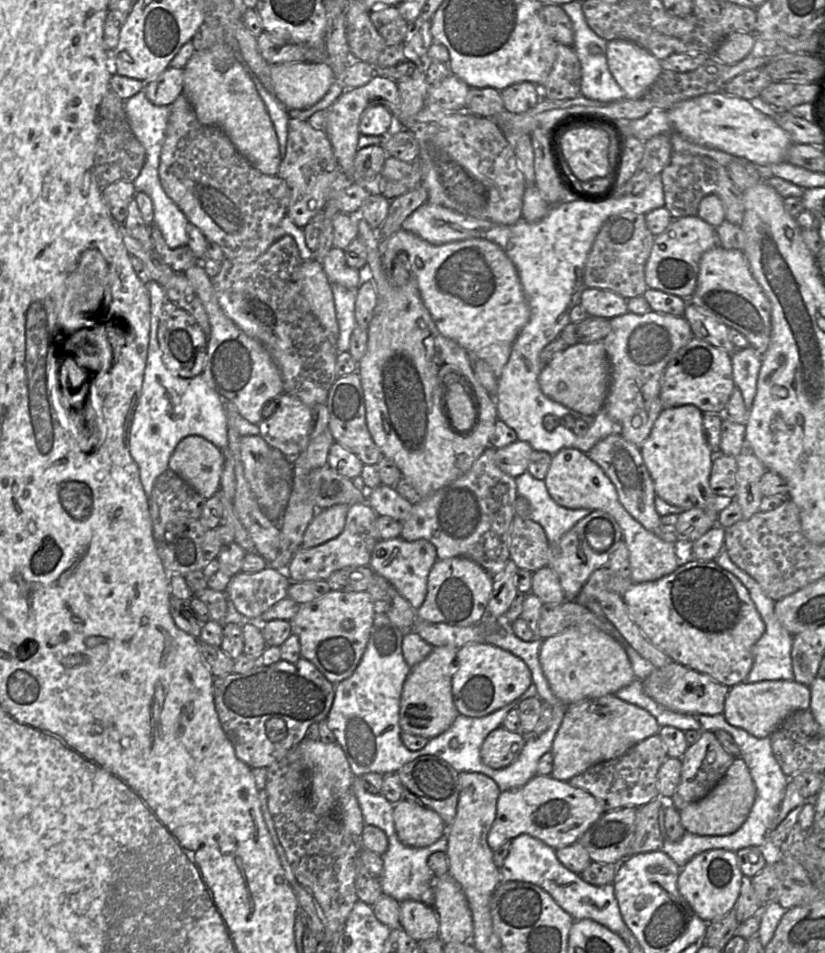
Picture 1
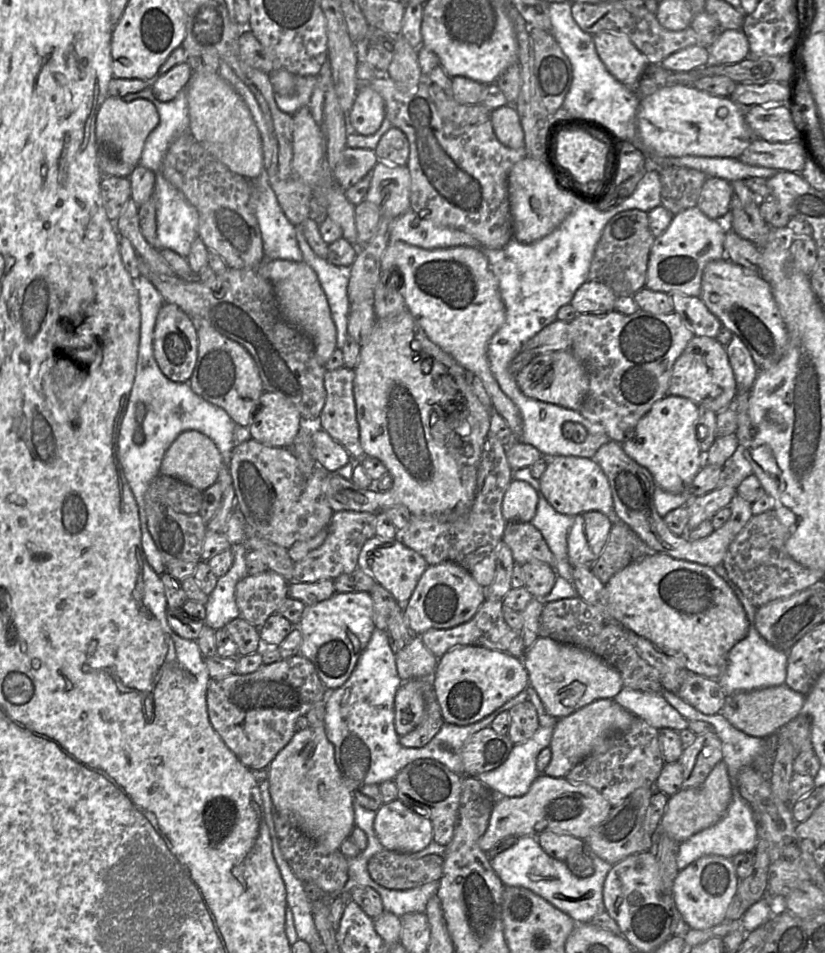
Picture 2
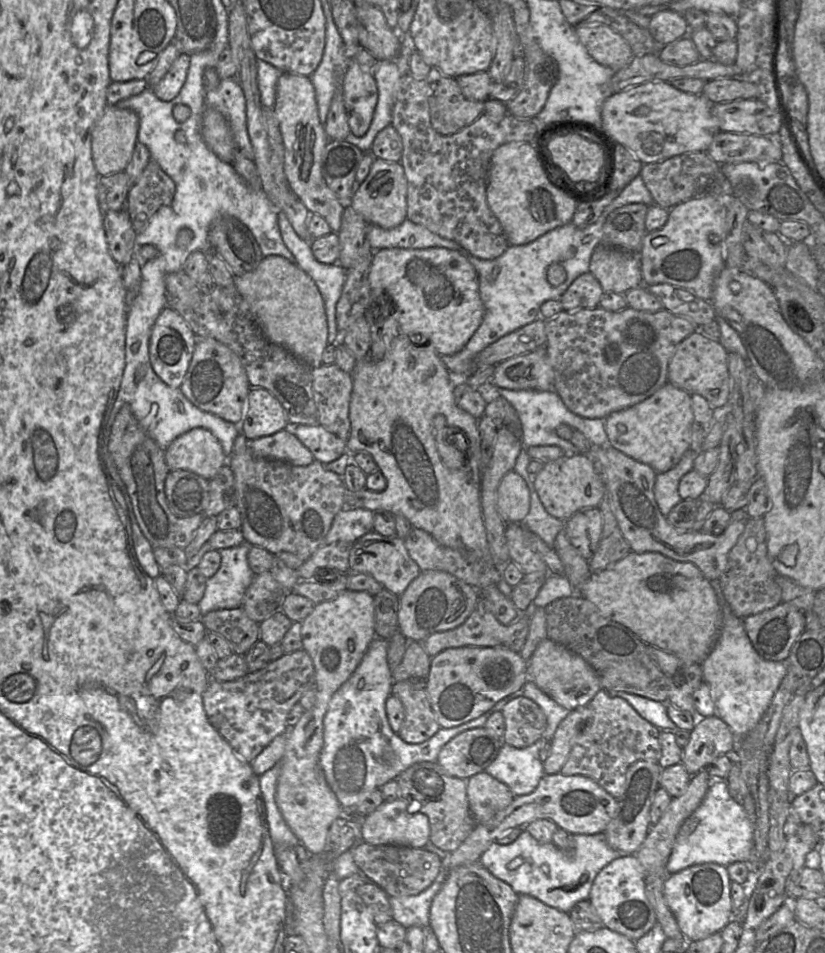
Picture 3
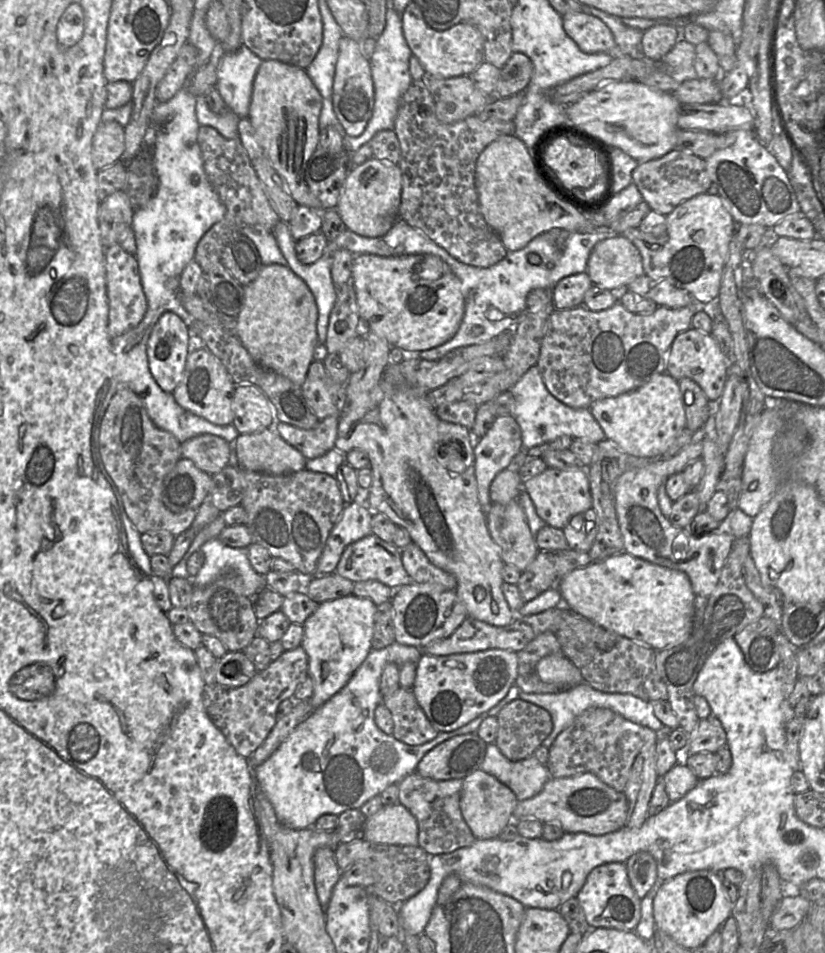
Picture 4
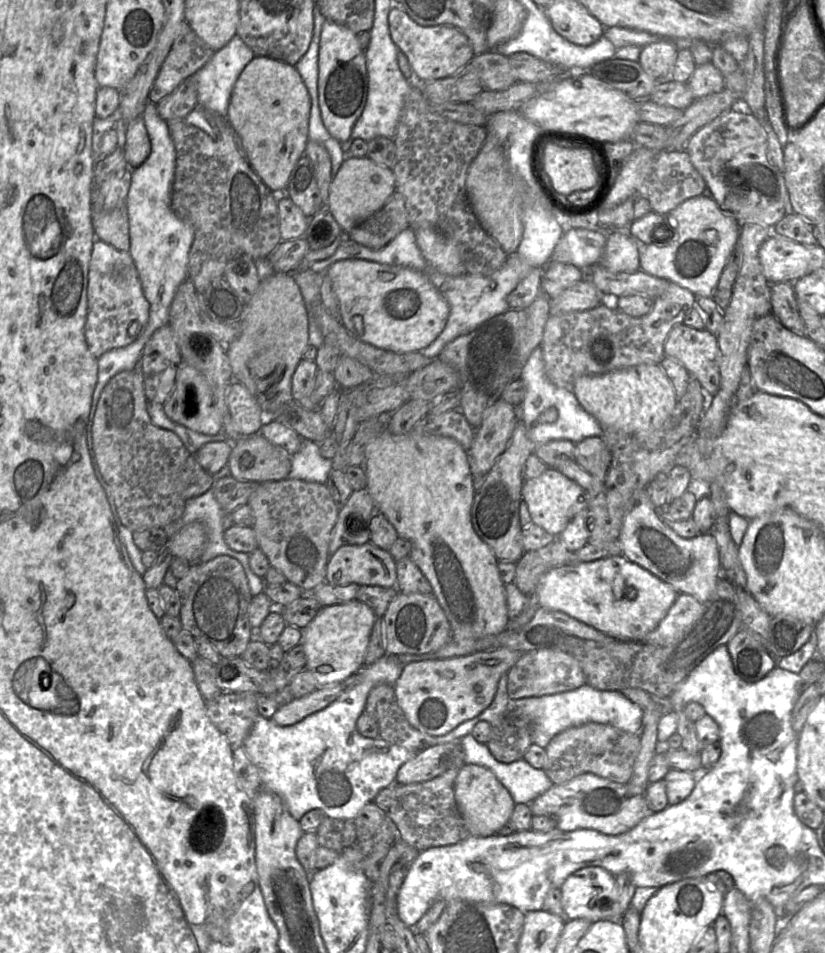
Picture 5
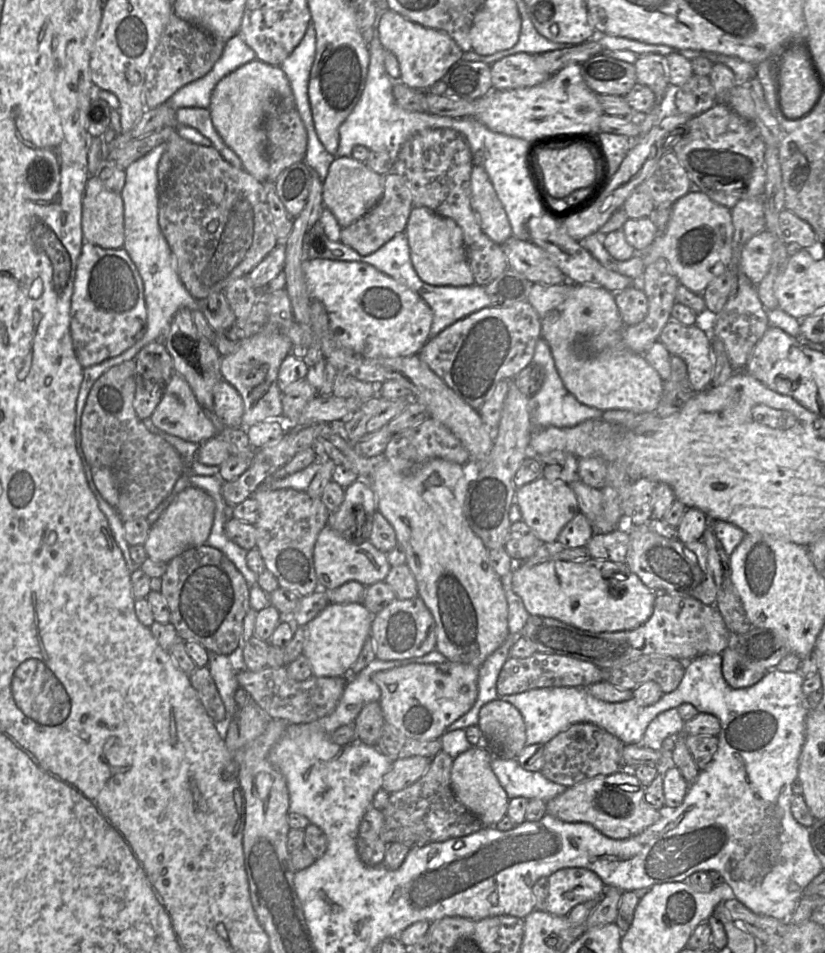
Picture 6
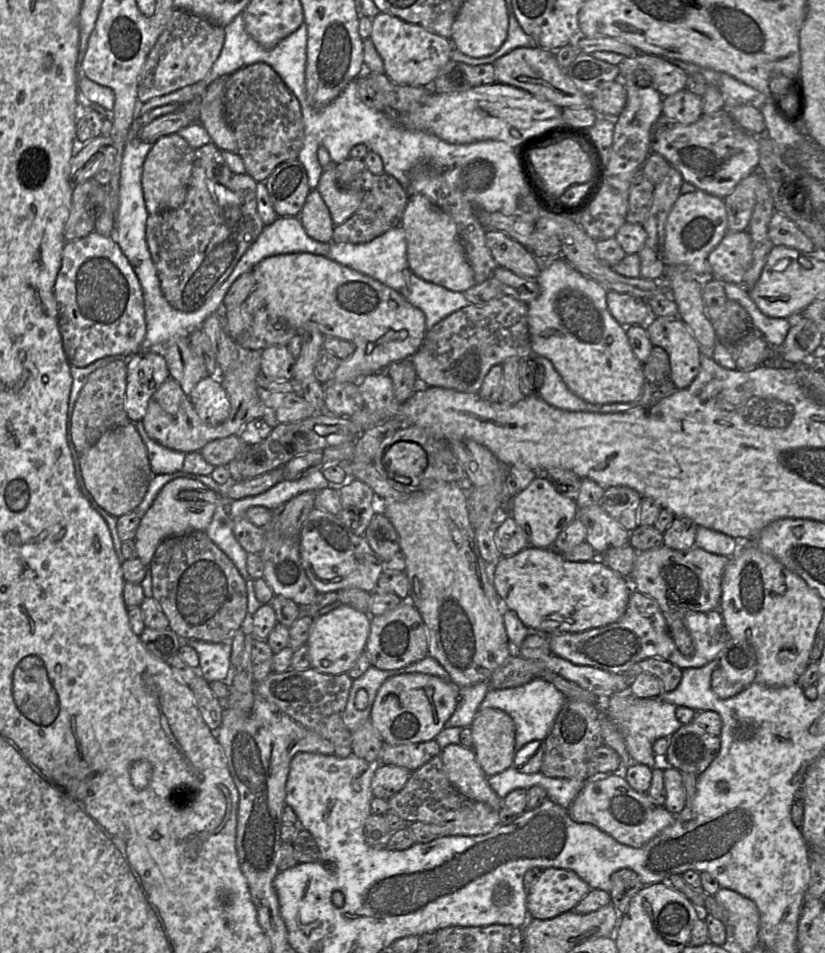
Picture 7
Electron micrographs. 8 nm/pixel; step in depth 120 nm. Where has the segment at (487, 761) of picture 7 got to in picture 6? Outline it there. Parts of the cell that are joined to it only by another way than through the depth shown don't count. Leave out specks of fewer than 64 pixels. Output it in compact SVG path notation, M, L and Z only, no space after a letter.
M496 699L479 711L477 726L492 757L516 759L526 745L526 726L519 710Z

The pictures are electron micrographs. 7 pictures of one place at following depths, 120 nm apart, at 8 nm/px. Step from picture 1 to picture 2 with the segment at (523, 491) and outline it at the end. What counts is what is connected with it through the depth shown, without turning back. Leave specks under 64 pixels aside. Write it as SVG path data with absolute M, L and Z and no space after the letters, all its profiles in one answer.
M530 468L513 471L513 480L527 482L535 490L538 503L536 513L530 522L541 532L553 553L557 575L571 582L573 567L568 560L567 537L575 517L560 514L549 504L541 492L539 481L531 476Z

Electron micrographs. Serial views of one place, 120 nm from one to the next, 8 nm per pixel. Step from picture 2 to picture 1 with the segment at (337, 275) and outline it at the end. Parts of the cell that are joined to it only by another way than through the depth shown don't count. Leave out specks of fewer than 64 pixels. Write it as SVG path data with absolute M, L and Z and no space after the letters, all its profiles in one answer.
M331 283L330 285L339 328L339 338L336 342L336 347L339 352L348 352L351 335L357 327L355 320L356 291L337 283Z

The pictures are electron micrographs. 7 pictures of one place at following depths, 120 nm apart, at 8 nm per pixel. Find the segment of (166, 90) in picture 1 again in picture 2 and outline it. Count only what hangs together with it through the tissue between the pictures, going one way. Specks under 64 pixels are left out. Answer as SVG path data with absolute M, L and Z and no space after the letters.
M188 62L172 67L165 74L156 76L150 81L154 97L160 102L170 102L179 91L186 89L191 78L192 69Z

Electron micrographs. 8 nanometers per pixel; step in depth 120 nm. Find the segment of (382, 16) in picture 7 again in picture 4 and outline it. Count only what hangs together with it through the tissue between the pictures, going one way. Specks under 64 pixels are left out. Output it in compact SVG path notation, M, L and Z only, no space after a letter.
M413 1L401 13L401 21L403 34L412 54L419 59L429 76L470 76L485 61L483 36L471 24L459 23L447 30L436 30L426 23L421 9Z

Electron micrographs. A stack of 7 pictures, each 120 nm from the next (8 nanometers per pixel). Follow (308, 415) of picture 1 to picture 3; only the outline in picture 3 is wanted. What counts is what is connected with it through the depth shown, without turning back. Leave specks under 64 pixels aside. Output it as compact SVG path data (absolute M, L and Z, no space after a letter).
M251 387L243 418L235 425L248 440L253 440L284 430L288 424L287 414L276 397L266 389Z

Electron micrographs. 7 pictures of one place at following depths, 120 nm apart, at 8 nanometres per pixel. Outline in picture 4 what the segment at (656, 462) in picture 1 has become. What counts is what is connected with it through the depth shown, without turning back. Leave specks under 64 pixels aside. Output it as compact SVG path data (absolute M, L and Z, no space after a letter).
M667 372L654 375L646 384L630 392L593 402L590 412L607 439L623 452L647 458L663 455L686 427L686 417L678 381Z

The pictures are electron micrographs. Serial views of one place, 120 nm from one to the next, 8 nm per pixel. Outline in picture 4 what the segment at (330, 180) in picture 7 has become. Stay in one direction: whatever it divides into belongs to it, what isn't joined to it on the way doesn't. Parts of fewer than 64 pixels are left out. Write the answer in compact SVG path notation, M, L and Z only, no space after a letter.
M372 157L350 170L334 209L347 230L362 237L382 237L399 219L401 191L401 171L398 165L387 164Z

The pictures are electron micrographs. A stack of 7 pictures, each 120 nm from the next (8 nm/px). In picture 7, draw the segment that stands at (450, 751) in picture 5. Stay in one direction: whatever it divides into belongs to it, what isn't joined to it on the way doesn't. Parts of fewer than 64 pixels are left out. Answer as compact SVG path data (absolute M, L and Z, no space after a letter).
M379 765L371 781L373 796L390 799L404 787L412 772L400 766Z

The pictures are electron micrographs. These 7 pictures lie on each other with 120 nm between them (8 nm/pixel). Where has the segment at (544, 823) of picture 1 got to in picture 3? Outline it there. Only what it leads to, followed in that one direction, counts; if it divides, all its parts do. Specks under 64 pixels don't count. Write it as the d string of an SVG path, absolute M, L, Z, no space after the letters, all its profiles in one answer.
M545 774L532 793L515 797L507 808L497 813L489 822L476 824L467 839L443 860L446 876L453 868L478 862L488 847L506 831L514 828L524 830L529 823L535 820L551 820L558 828L562 828L572 835L603 833L615 815L617 802L617 799L586 776Z

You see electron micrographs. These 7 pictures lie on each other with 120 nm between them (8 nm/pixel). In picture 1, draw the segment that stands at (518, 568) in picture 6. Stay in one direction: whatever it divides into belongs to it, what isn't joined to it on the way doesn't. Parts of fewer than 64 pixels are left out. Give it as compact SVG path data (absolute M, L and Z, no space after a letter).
M691 560L656 581L633 583L622 599L633 622L672 661L708 675L729 688L745 682L753 665L752 649L764 634L765 623L743 583L715 561Z

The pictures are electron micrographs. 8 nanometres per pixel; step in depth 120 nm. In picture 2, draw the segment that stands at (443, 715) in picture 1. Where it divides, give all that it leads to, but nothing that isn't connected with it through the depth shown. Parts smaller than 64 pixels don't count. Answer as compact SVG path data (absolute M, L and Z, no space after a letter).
M430 677L414 678L402 683L394 699L394 724L398 736L413 731L424 720L425 692Z

